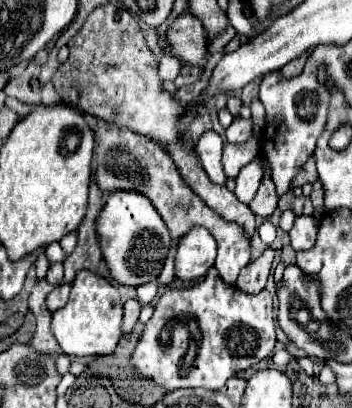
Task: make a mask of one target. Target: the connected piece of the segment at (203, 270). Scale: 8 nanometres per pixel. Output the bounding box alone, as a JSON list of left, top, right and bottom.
[175,228,217,280]

